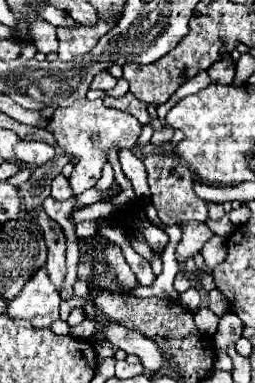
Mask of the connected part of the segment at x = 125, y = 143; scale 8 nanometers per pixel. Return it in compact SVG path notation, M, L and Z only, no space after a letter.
M84 98L84 100L76 100L68 108L56 108L54 116L46 124L46 130L52 132L58 146L76 160L74 172L70 176L70 188L74 190L74 194L80 194L98 182L104 164L108 162L106 150L108 148L116 148L116 150L132 148L138 136L142 134L142 124L128 112L106 108L102 100L90 102Z

